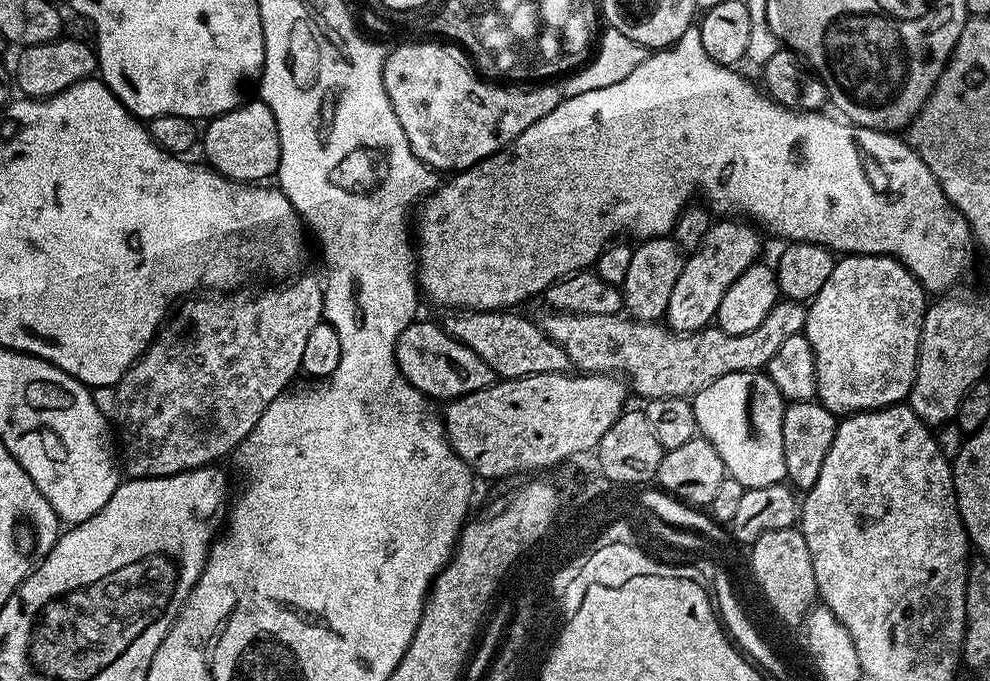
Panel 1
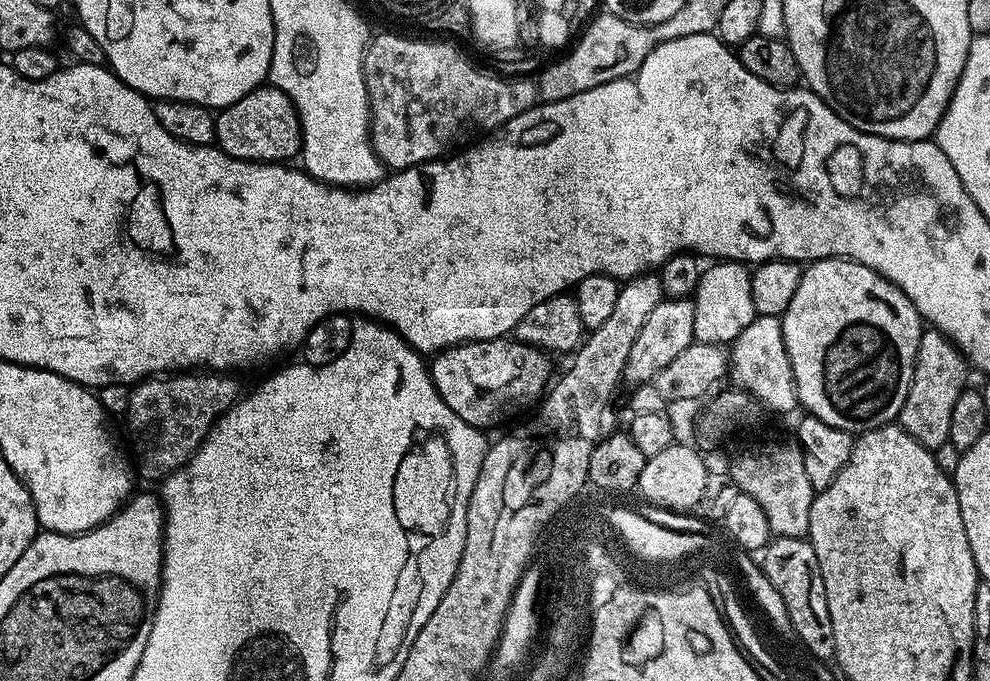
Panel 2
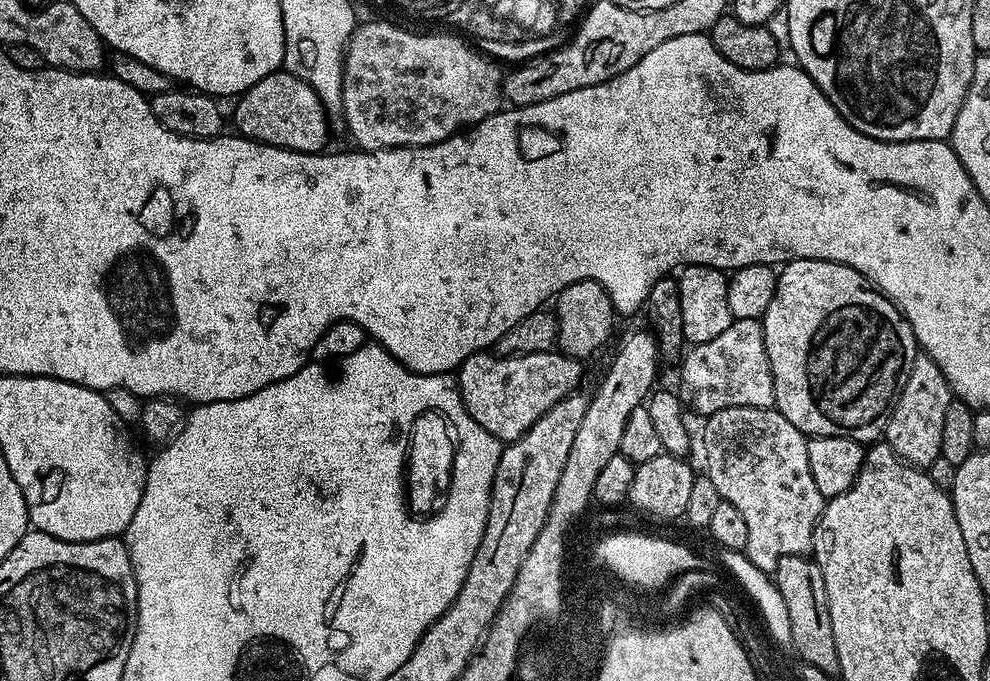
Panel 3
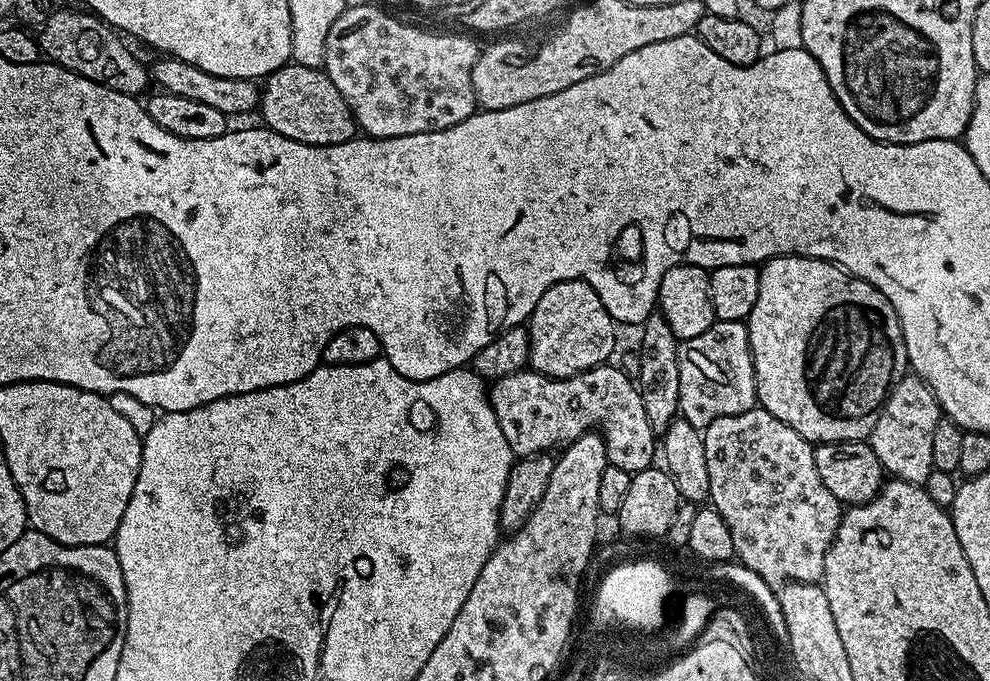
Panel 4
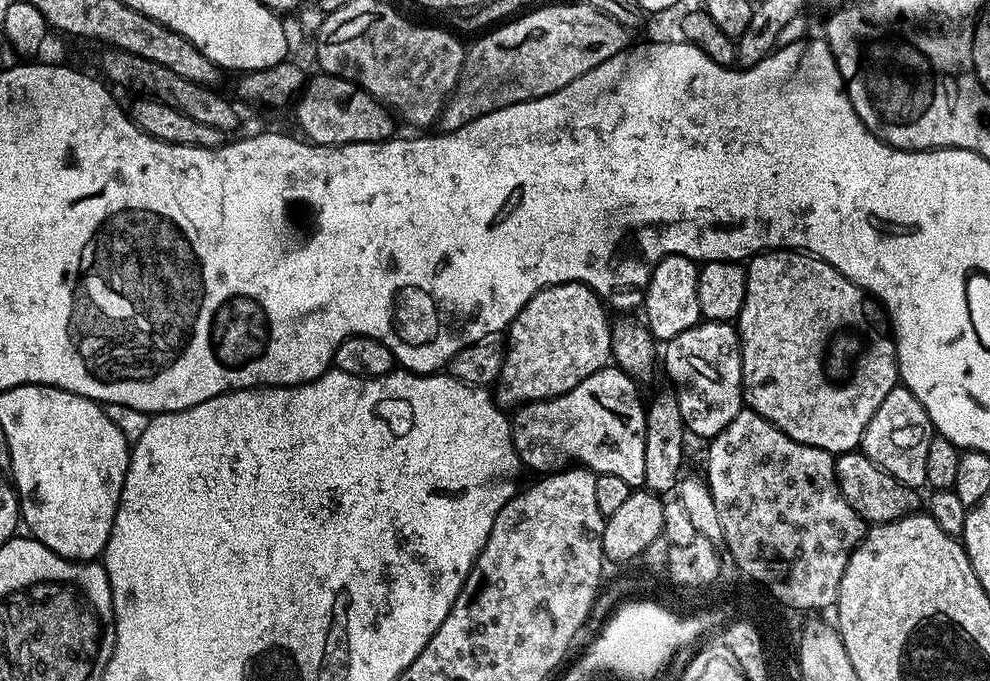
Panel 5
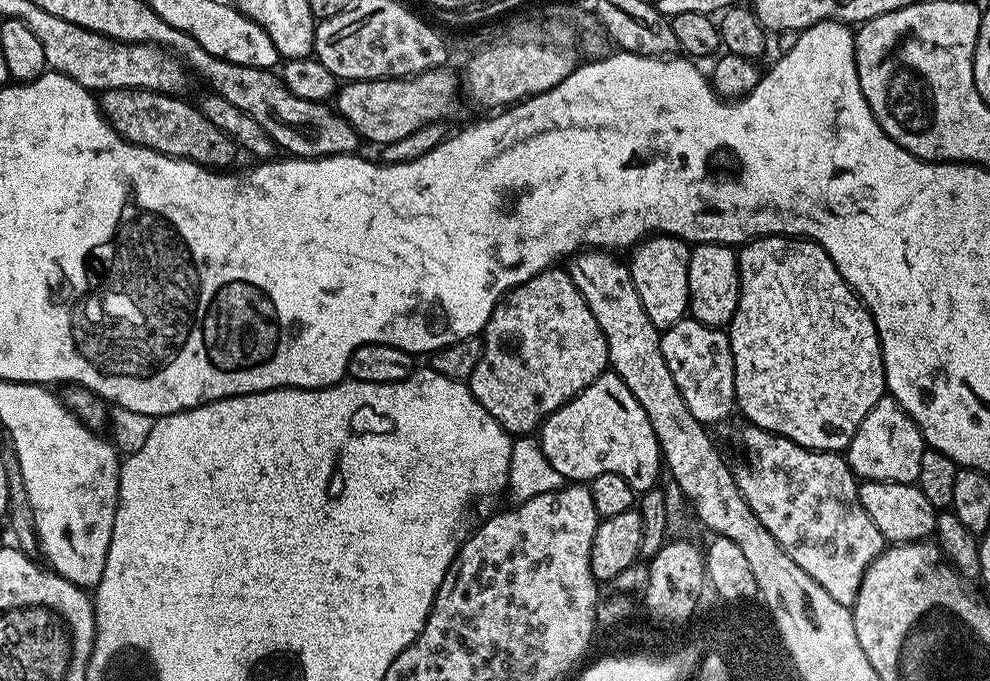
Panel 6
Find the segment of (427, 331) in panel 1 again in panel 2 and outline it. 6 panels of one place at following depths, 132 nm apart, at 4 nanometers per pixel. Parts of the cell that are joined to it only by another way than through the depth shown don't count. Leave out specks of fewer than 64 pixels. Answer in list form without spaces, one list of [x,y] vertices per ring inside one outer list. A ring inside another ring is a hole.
[[[515,338],[472,340],[469,344],[456,344],[452,348],[435,353],[430,360],[430,371],[442,402],[446,402],[446,406],[450,406],[450,410],[454,410],[454,414],[458,414],[462,422],[481,430],[488,430],[491,424],[506,419],[511,412],[516,412],[527,404],[535,405],[545,395],[550,384],[547,359],[549,360],[549,357],[541,349],[521,344]]]

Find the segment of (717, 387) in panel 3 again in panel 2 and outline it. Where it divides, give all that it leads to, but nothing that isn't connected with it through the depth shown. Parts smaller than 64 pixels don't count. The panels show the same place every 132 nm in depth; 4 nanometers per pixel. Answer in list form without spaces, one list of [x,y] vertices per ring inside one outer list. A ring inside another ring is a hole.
[[[757,316],[738,338],[730,345],[730,380],[737,389],[748,393],[753,401],[765,404],[772,412],[797,411],[798,401],[796,398],[796,387],[794,386],[794,374],[790,370],[790,358],[786,354],[786,342],[782,338],[782,326],[778,316]]]

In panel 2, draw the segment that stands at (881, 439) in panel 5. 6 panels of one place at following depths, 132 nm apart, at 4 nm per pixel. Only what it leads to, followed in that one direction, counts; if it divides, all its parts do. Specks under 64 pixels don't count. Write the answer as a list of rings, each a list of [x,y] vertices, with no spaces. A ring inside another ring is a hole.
[[[935,330],[921,331],[910,390],[906,394],[906,402],[902,402],[898,417],[898,423],[906,430],[906,434],[933,450],[948,443],[954,401],[969,383],[968,372],[968,361],[947,336]]]

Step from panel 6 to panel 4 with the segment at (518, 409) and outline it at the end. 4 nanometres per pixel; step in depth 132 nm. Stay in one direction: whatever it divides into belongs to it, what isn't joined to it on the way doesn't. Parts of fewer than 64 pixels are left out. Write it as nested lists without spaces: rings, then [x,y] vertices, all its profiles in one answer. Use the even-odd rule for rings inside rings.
[[[563,280],[550,286],[550,290],[546,290],[542,298],[538,298],[538,306],[534,306],[526,327],[530,338],[528,363],[531,371],[540,372],[543,376],[561,380],[597,368],[600,364],[607,364],[613,359],[611,356],[616,348],[618,325],[606,310],[606,306],[602,306],[602,298],[598,298],[596,291],[585,280]]]

